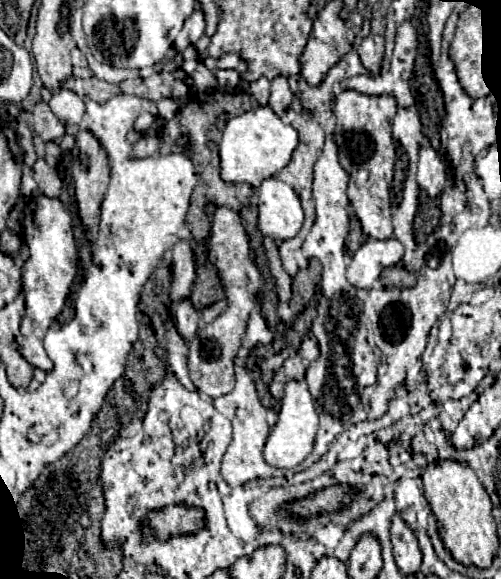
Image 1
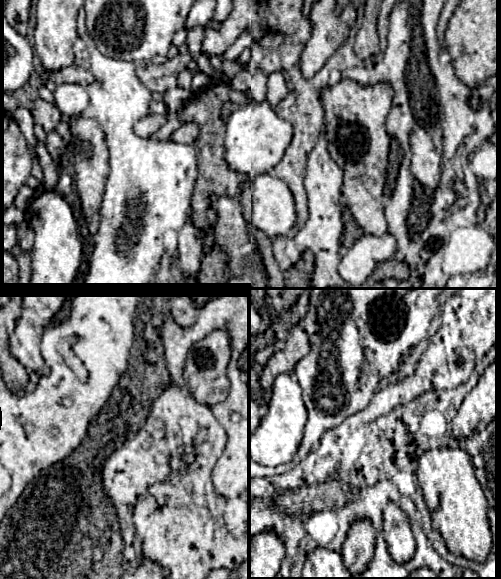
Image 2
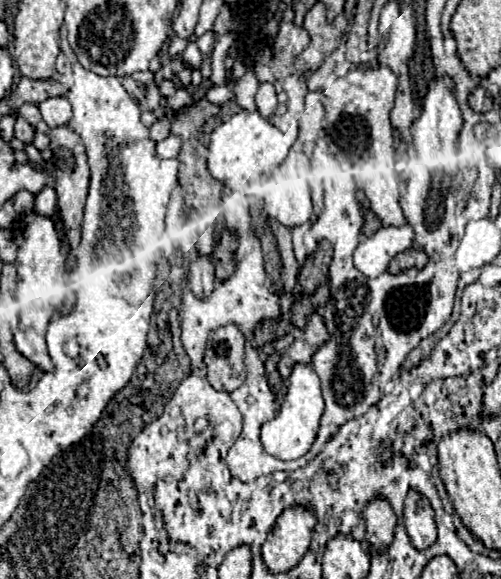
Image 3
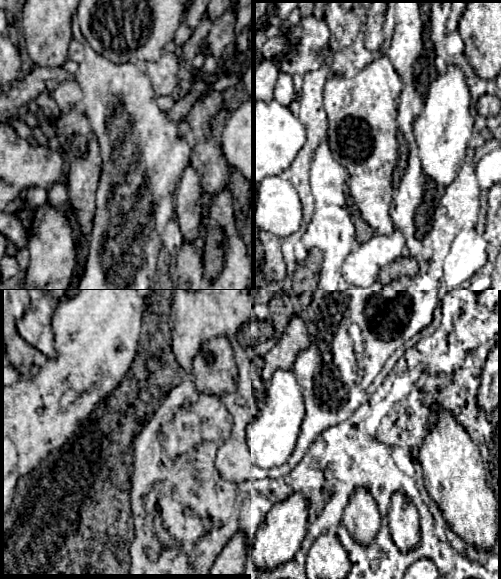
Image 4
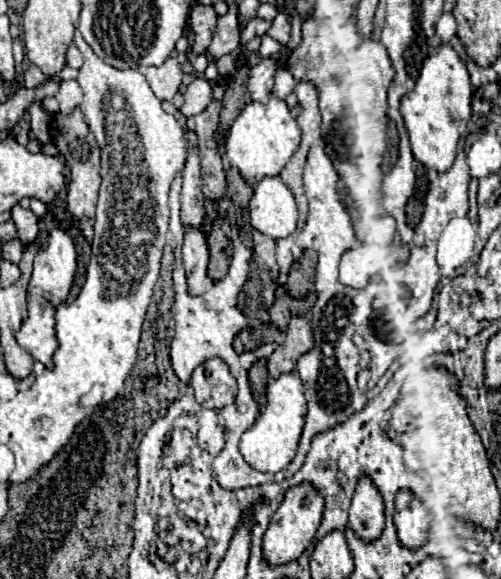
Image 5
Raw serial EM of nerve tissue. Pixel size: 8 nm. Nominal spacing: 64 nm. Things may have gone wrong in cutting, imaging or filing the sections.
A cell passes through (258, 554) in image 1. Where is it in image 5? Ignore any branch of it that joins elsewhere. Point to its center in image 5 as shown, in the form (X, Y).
(293, 526)

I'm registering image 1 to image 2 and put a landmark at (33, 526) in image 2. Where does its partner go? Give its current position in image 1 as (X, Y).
(37, 519)

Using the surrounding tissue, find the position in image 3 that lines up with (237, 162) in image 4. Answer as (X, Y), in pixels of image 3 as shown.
(224, 173)

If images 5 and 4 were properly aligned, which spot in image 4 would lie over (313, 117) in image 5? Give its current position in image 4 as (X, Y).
(316, 114)

